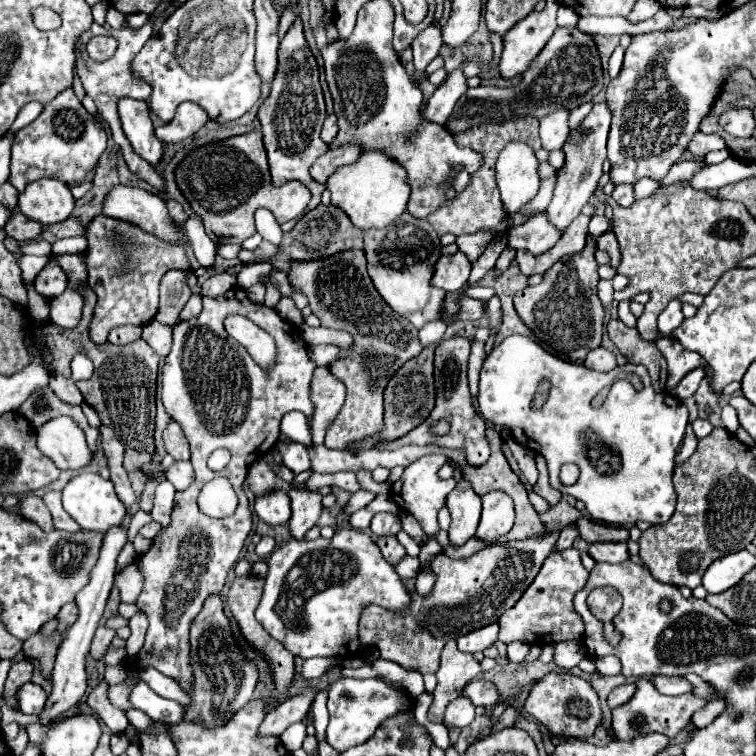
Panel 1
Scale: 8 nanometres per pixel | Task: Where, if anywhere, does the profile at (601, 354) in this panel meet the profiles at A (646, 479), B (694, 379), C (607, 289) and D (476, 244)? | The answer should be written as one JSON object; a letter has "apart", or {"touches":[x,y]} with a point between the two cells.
{"A":{"touches":[597,370]},"B":"apart","C":"apart","D":"apart"}

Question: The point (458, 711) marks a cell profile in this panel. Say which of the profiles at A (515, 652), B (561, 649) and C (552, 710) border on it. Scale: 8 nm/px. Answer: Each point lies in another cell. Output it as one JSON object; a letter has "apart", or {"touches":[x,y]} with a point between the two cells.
{"A":"apart","B":"apart","C":"apart"}

